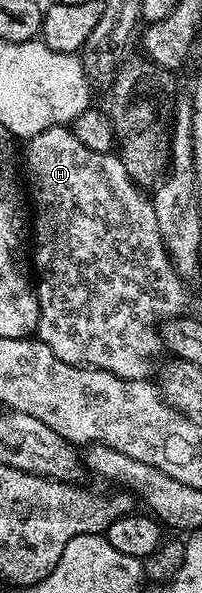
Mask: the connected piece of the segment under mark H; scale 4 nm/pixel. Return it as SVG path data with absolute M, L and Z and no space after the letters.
M68 125L52 126L28 139L25 150L25 178L29 181L27 198L33 201L31 210L31 238L37 241L37 247L31 250L31 266L37 269L35 289L39 304L39 320L37 321L36 337L59 360L72 366L84 366L91 370L106 370L120 378L130 378L135 382L148 379L153 370L153 357L162 353L161 332L157 323L157 310L161 310L161 298L165 298L165 286L173 286L173 275L177 273L169 262L169 254L165 250L163 240L159 236L159 220L155 220L155 208L150 195L144 194L142 187L133 181L127 168L121 163L116 153L106 152L100 148L85 146Z

